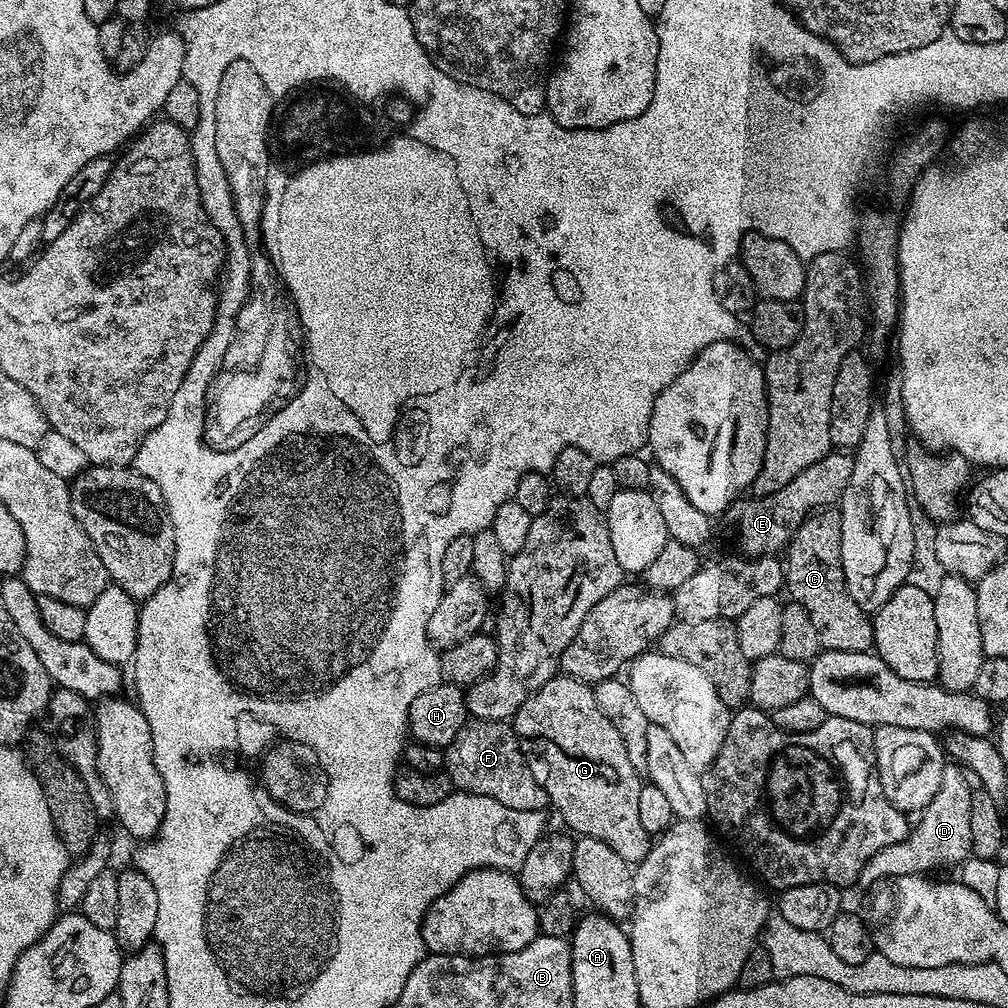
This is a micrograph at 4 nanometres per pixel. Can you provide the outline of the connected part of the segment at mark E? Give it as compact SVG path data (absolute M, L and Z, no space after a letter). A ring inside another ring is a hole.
M844 450L827 452L814 466L806 466L790 486L774 490L769 496L741 498L729 506L726 513L736 523L736 540L740 543L739 551L749 558L776 554L787 549L792 536L802 526L802 522L814 512L831 509L839 505L846 486L850 482L853 457Z

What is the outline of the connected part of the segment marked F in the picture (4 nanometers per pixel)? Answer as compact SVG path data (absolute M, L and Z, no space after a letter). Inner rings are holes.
M469 719L467 724L458 730L458 738L450 742L444 752L444 768L452 779L453 789L460 792L473 792L479 796L489 796L514 810L530 810L544 812L549 807L548 791L544 788L541 777L531 768L529 757L522 747L520 739L516 737L516 730L511 723L503 720L474 720Z

